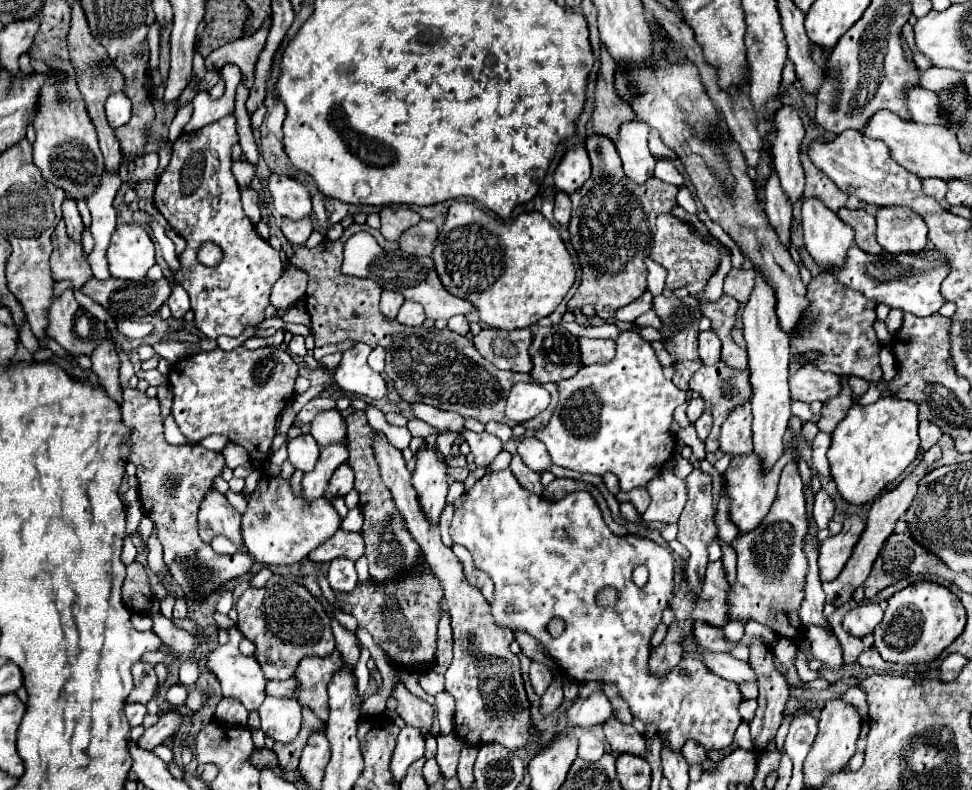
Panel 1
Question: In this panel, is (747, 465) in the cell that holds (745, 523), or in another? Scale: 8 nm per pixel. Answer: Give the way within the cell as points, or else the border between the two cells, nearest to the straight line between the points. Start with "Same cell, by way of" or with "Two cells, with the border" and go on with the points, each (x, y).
Same cell, by way of (749, 495)

